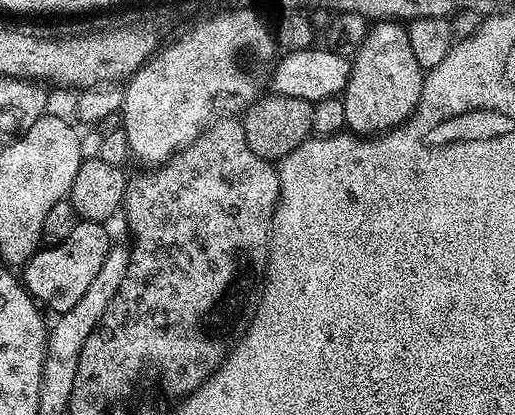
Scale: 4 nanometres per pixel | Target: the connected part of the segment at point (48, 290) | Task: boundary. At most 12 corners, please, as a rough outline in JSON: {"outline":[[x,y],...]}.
{"outline":[[80,220],[23,265],[49,313],[70,310],[98,275],[110,237]]}

